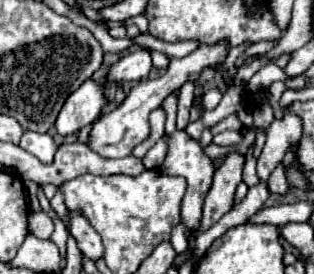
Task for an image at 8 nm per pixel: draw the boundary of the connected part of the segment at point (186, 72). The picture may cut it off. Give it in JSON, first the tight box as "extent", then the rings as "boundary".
{"extent":[87,48,227,158],"boundary":[[[197,48],[195,52],[191,52],[189,56],[185,58],[171,58],[169,62],[169,70],[157,78],[157,80],[147,80],[147,82],[141,82],[139,86],[135,86],[127,98],[123,100],[121,106],[117,106],[115,110],[103,114],[101,118],[97,118],[93,124],[91,124],[91,132],[89,132],[89,138],[87,138],[87,146],[97,152],[101,158],[125,158],[131,154],[131,150],[147,140],[149,136],[149,112],[159,108],[161,102],[165,100],[167,94],[179,90],[183,86],[183,82],[187,80],[195,80],[201,72],[201,68],[209,66],[209,64],[217,64],[217,68],[221,68],[223,60],[225,60],[227,52],[225,48]]]}

